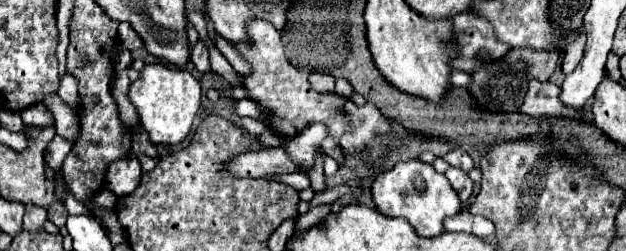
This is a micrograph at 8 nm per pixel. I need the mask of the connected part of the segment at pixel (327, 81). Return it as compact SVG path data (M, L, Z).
M310 74L310 84L316 92L322 92L322 94L332 94L334 92L334 76L328 76L328 74Z

